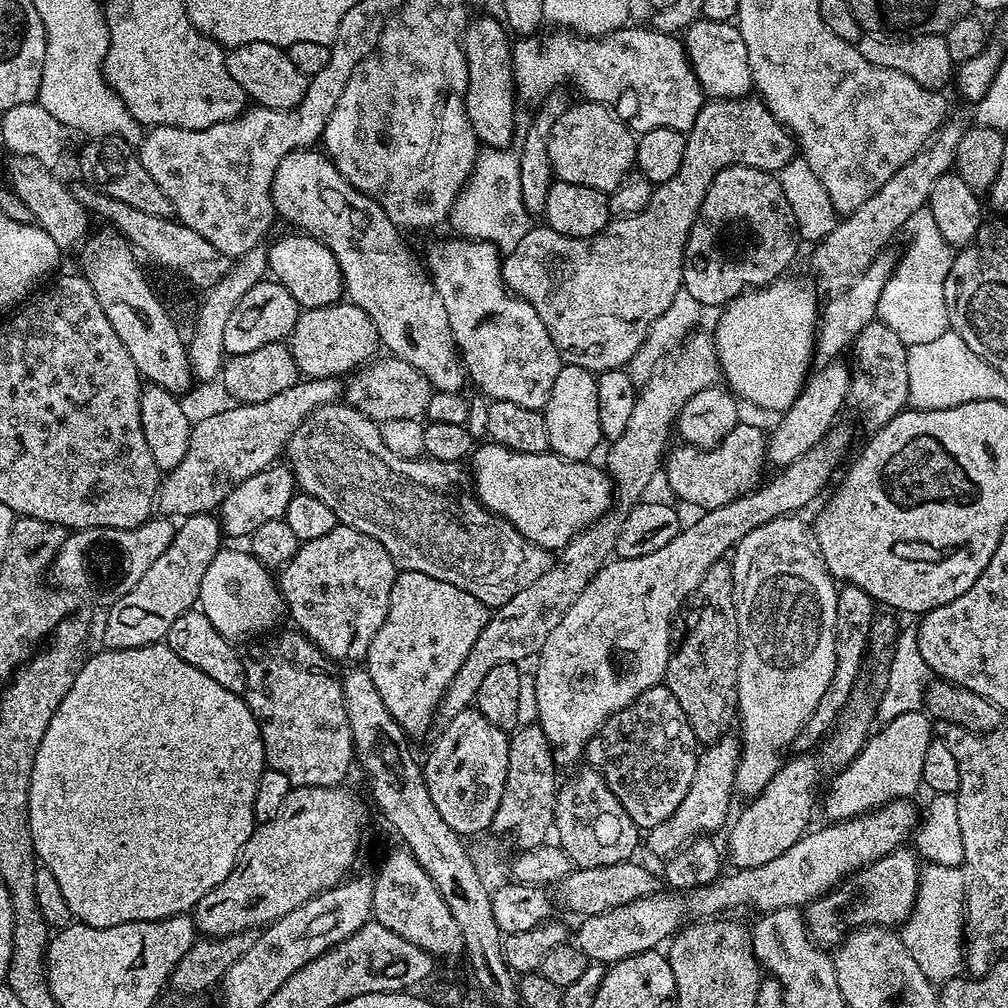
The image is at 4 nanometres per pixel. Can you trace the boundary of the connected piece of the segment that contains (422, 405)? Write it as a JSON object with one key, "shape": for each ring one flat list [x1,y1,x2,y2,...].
{"shape":[[391,354,385,355,385,357,385,360,376,358,363,365,347,381,347,383,349,382,346,384,347,404,352,408,357,408,362,414,366,414,368,420,377,422,394,418,420,420,430,406,430,398,434,391,432,383,421,372,414,370,414,366,410,366,410,362,400,360]]}

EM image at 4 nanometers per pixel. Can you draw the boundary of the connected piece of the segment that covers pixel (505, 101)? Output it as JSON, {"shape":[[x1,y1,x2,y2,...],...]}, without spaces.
{"shape":[[480,16,464,29,464,57,468,81,464,105,470,126,484,148,506,148,516,132,516,83,512,73,512,44,505,25,492,16]]}

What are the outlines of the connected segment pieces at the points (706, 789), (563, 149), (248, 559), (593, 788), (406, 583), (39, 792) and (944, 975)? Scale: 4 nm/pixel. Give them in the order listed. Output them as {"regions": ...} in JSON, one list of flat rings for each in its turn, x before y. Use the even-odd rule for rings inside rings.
{"regions":[[[725,734,713,744,707,745,697,755,694,778,690,778,690,790,686,790,686,798,682,798,678,810,674,810,674,814,670,814,666,822,647,829,646,848,648,844,654,855,667,858,685,844,690,844,705,834,712,834,708,832,716,832,720,827,723,829,730,820,728,807,732,804,731,795,734,794,736,767,739,761,740,741,735,735]],[[591,102,573,103,554,122,554,130,550,130,550,166,555,179,562,182,574,182,578,186,590,186,599,192,612,192,626,178,628,172,633,171,636,163,637,133,633,132,623,120,616,117,615,112,606,104,594,104]],[[228,546,221,547,202,577,198,608,206,614,206,618,210,618,210,623,214,625,214,630,218,630,218,634,233,642,247,641,257,634,267,633,275,629,279,625,276,623,286,616,284,595,280,593,280,585,273,573,256,560,251,551,239,552]],[[580,767,571,773,573,776,565,784,563,781,559,785,556,793,554,836,560,848,576,868,614,866,633,859,637,855,636,847,642,844,641,829,637,828,630,814,622,810,622,802,618,802,610,786,606,786,606,778,592,768]],[[400,572,397,575,394,590,390,590,386,622,382,622,382,630,378,630,370,642,366,669,370,678,374,678,374,686,378,686,378,694,382,694,386,710,390,710,394,722,398,722,410,738,424,736,428,727,433,727,436,707,440,705,450,682,454,682,458,670,462,670,462,662,466,662,470,646,478,642,478,634,482,634,489,615,488,607,478,602,474,594,466,594,466,590,450,586,450,582,438,582,438,578,430,578,430,574,417,572]],[[167,643,100,650,97,656,86,660,77,667,74,682,66,698,62,698,54,718,50,718,34,758,28,791,28,825,36,859,50,870,50,874,54,874,54,878,58,878,58,887,66,897,66,906,70,906,73,917,79,923,105,928,126,922,165,920,171,916,191,913,196,903,218,887,228,877,230,870,234,870,240,851,257,825,254,794,266,767,258,722,241,693,226,690,226,686,218,686,214,678,202,674,202,670,194,670,190,662,182,662,182,658,178,658,178,654,174,654]],[[929,863,920,873,920,889,911,914,899,929,910,958,918,962,918,970,926,974,933,985,955,980,961,975,964,963,964,889,959,867]]]}

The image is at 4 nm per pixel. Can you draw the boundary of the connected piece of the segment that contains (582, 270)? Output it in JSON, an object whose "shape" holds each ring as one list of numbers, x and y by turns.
{"shape":[[752,94,741,96,739,100,709,99,700,108,698,118,694,118,694,126,686,133,684,141,686,142,686,154,682,154,682,166,678,166,678,174,674,174,674,178,670,178,670,182,655,185,652,189,650,202,638,214,609,219,605,228,590,238,570,238,566,234,558,234,558,230,547,226,541,226,541,228,532,226,529,227,528,232,522,238,522,242,518,242,518,246,514,246,514,250,503,257,504,284,512,295,520,297,521,300,528,300,530,306,534,306,538,318,542,318,542,322,546,326,554,346,560,352,564,364,577,364,594,374,614,370,615,368,624,368,643,346,650,326,659,316,666,314,666,310,670,310,670,302,674,302,674,294,678,294,682,290,682,270,684,269,686,242,690,238,690,230,694,226,702,202,706,198,706,190,710,190,710,182,714,182,718,170,726,170,726,166,741,164,742,166,757,168,763,172,779,174,787,163,798,156,798,149,792,133,787,128,783,128,772,117,763,100]]}

